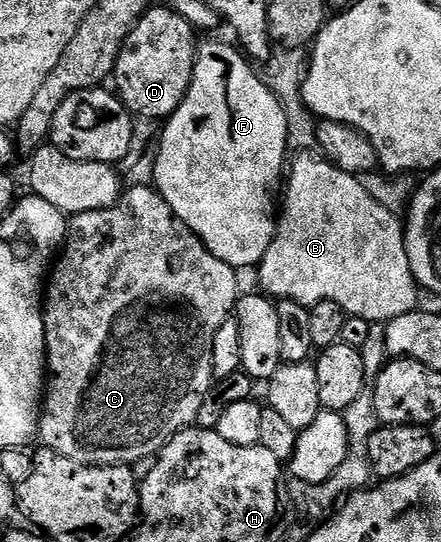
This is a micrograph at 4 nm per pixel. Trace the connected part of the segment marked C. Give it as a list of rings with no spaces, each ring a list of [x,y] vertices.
[[[144,185],[125,188],[120,200],[110,208],[75,214],[68,226],[67,238],[51,266],[42,298],[46,388],[40,410],[39,444],[83,465],[135,466],[136,461],[155,458],[166,447],[166,443],[174,439],[174,435],[195,426],[198,411],[202,411],[202,403],[214,384],[214,335],[218,327],[222,327],[222,323],[233,316],[242,293],[240,281],[236,277],[239,277],[237,270],[222,263],[222,259],[210,255],[208,248],[196,238],[190,227],[186,227],[186,223],[182,223],[182,219],[178,219],[178,215],[174,215],[170,203],[166,203],[166,199],[155,188],[147,189]]]

